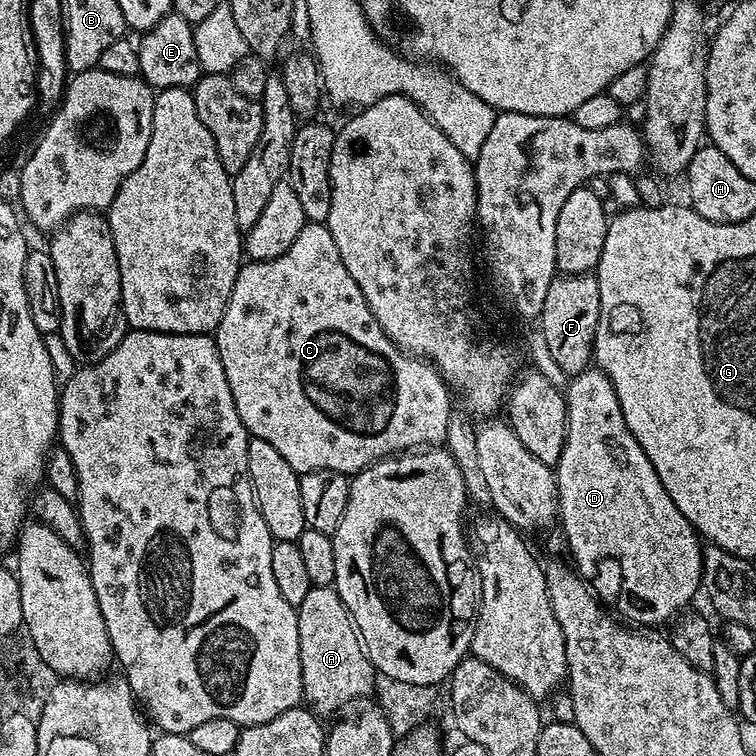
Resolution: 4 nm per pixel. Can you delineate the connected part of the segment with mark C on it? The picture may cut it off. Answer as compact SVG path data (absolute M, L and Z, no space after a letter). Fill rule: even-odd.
M305 223L304 229L298 234L298 238L294 238L290 250L286 250L286 254L278 254L278 258L274 258L273 260L248 260L247 262L241 263L238 278L234 278L234 290L230 290L230 302L222 314L220 325L216 327L214 339L216 341L216 349L218 350L218 358L222 358L222 370L226 370L226 382L230 382L230 394L234 398L234 406L238 410L238 418L242 418L249 437L270 442L270 446L274 446L274 450L278 450L278 454L282 454L282 458L286 458L286 462L290 462L290 466L295 472L338 470L339 472L355 474L364 468L369 468L369 466L376 463L376 461L389 456L404 454L409 450L420 450L425 446L440 446L445 443L443 440L447 438L448 427L452 424L453 397L450 395L448 385L445 384L444 379L440 377L440 373L436 371L436 368L432 364L426 360L413 358L409 356L408 353L400 351L400 347L385 334L382 330L382 326L378 326L378 318L374 318L370 306L366 306L366 298L362 294L362 290L358 290L358 282L354 282L354 278L350 278L350 270L346 270L346 262L342 262L342 254L338 254L338 246L334 246L334 238L330 234L327 224Z

